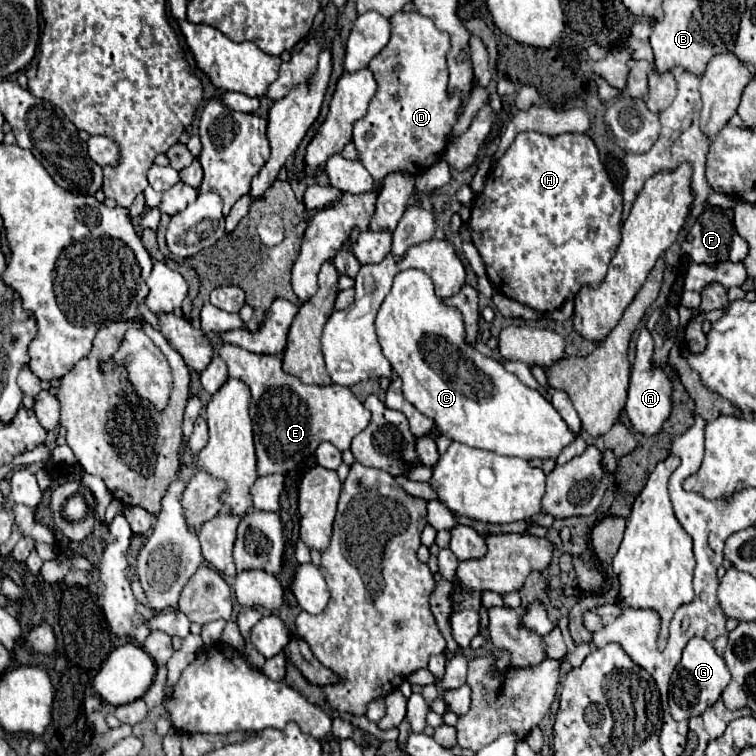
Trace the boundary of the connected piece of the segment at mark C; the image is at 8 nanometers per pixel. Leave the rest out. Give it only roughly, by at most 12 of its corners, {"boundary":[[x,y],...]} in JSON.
{"boundary":[[407,269],[379,309],[403,395],[449,439],[557,459],[551,401],[465,343]]}

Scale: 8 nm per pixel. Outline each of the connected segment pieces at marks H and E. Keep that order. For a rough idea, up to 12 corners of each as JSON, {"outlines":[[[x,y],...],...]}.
{"outlines":[[[519,133],[469,231],[535,311],[597,287],[623,197],[585,133]],[[201,309],[229,377],[251,391],[259,475],[323,441],[347,451],[371,413],[343,385],[305,385],[281,357],[219,345],[245,327]]]}

